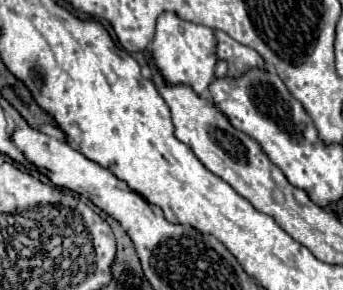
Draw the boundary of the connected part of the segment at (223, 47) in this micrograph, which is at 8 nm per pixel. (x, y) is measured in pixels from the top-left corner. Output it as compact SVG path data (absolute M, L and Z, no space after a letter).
M219 30L215 32L215 36L217 36L217 58L219 60L225 60L229 64L227 76L239 78L247 70L251 70L251 68L265 70L263 58L253 48L247 48L243 44L235 42L231 36L221 34Z

